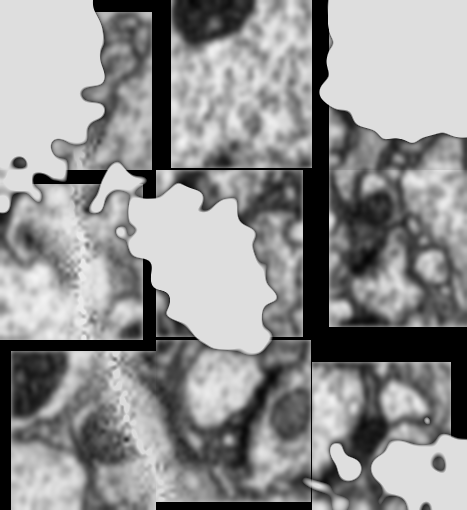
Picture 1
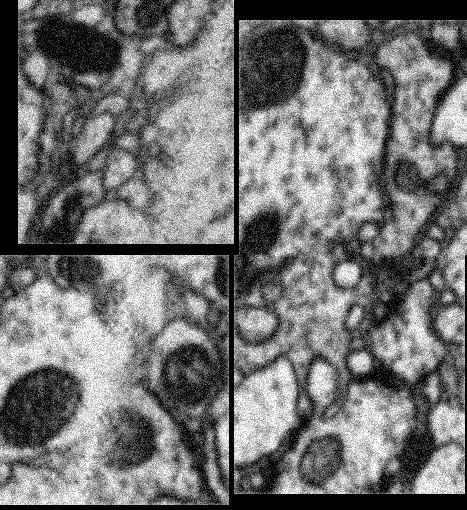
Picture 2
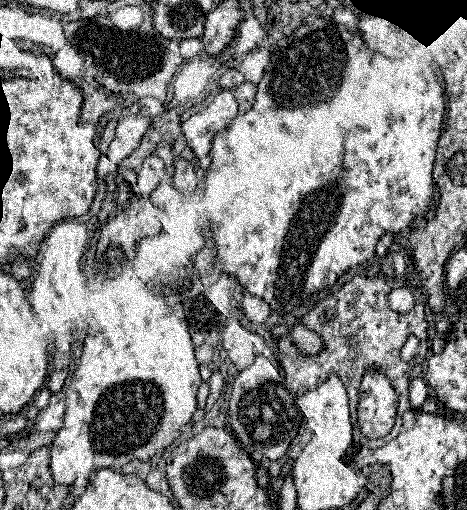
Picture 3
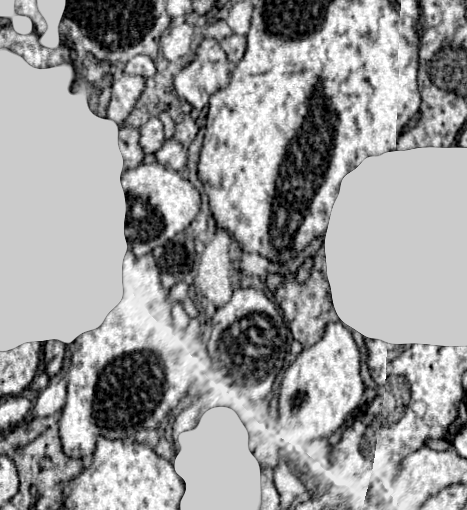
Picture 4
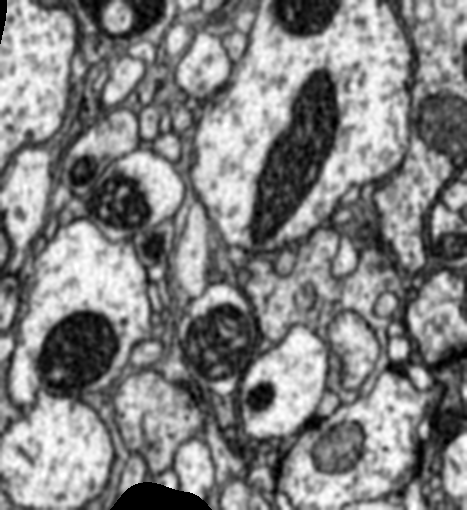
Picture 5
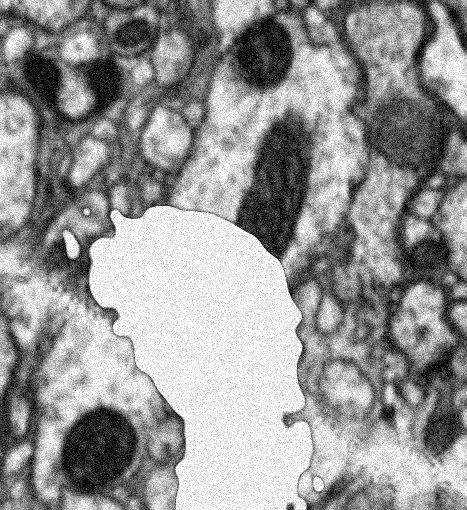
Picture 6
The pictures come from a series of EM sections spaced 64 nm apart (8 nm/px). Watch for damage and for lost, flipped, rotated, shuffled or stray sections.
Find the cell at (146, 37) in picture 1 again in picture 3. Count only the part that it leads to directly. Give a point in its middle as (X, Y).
(245, 95)

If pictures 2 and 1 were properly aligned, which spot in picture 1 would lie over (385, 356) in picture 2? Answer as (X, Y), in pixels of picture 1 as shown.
(366, 302)

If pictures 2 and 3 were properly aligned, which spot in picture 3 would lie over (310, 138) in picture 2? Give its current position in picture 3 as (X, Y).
(361, 125)

